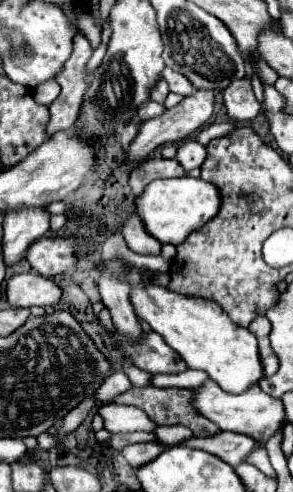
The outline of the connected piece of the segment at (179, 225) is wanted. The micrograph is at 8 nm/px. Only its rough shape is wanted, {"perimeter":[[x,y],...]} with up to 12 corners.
{"perimeter":[[156,179],[136,199],[148,233],[180,245],[220,211],[216,185]]}

